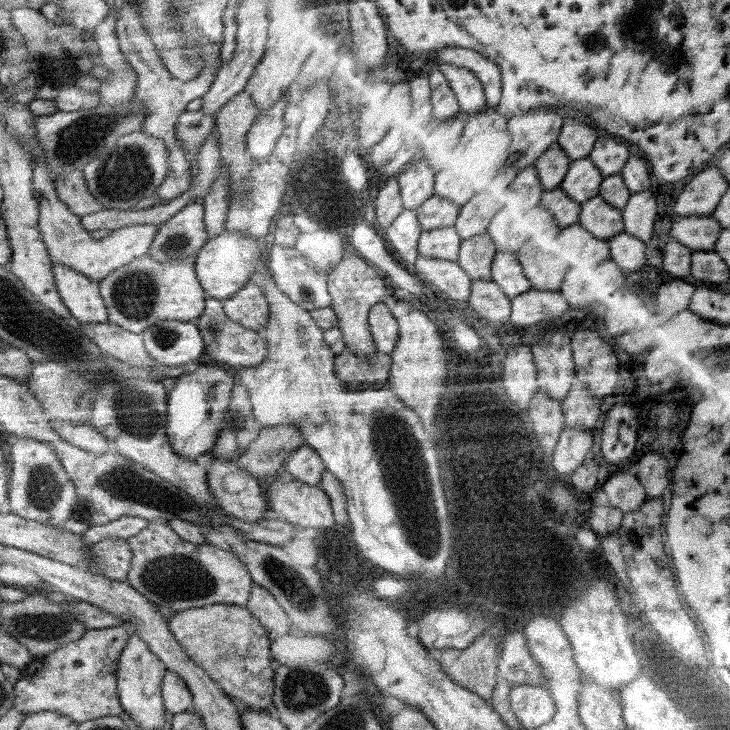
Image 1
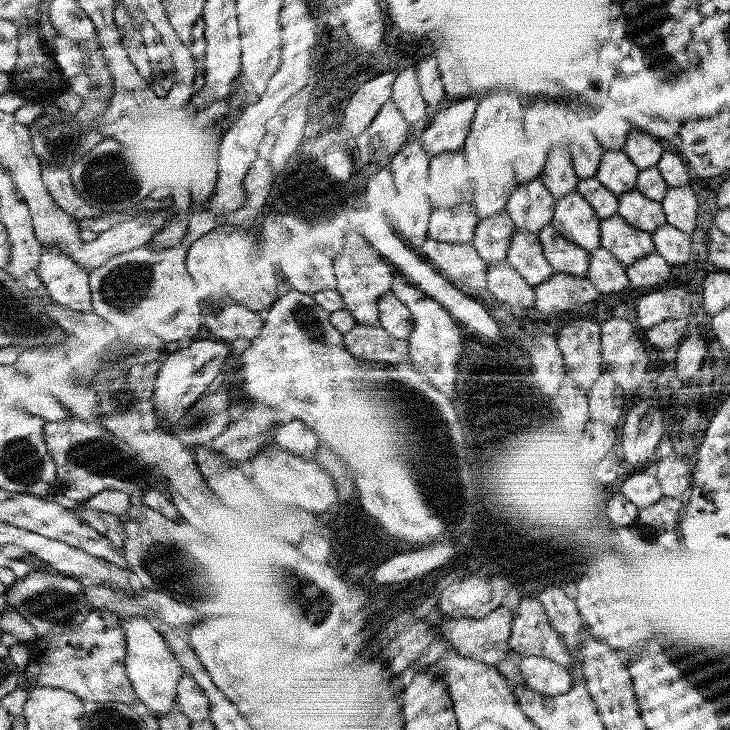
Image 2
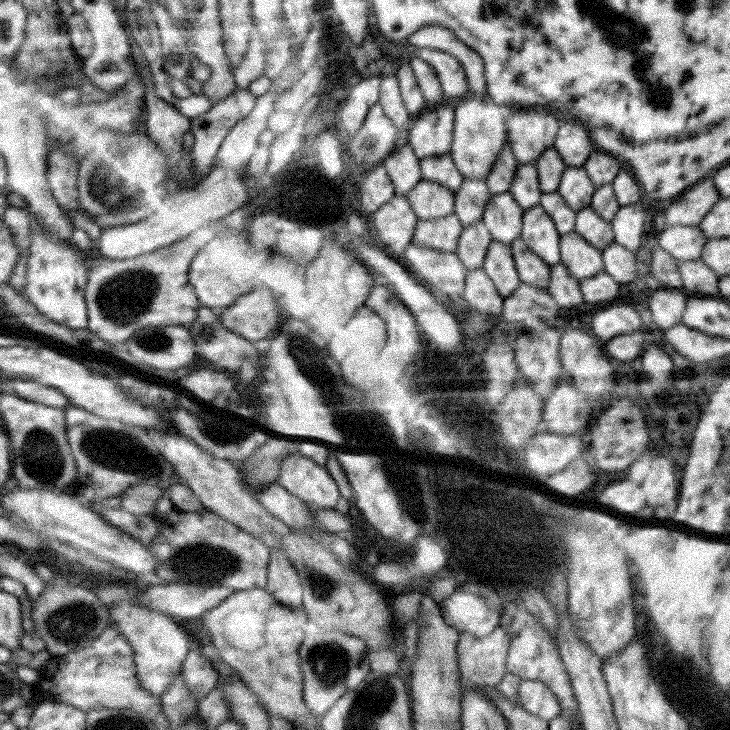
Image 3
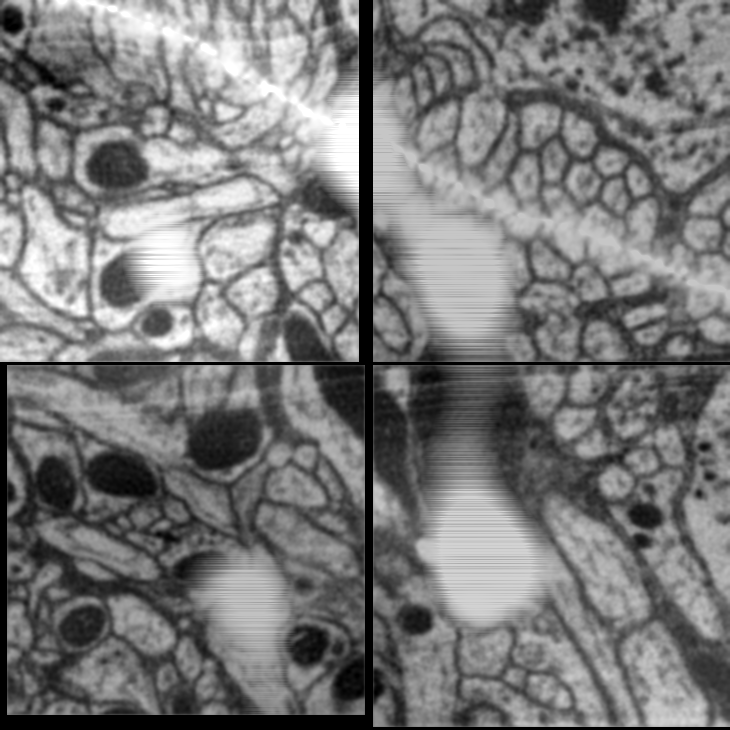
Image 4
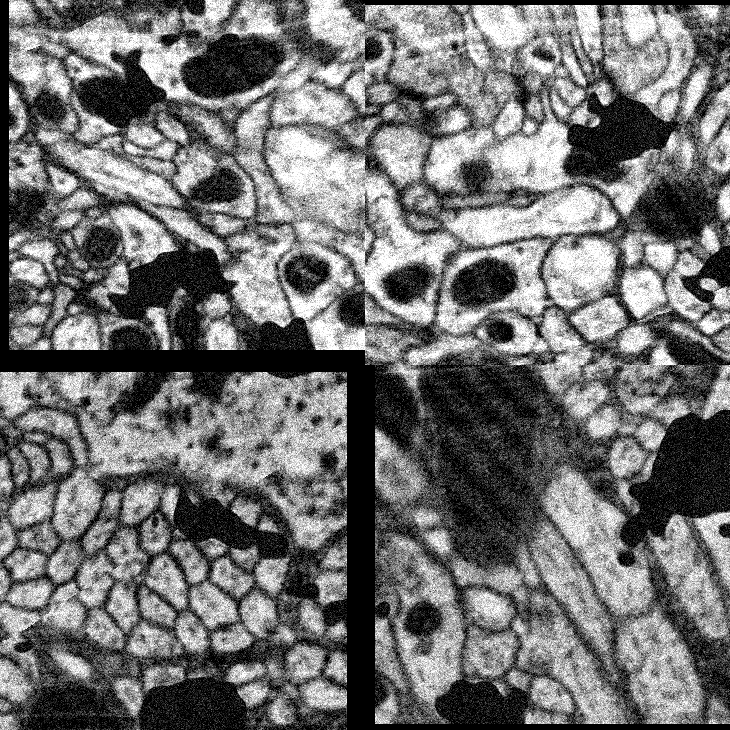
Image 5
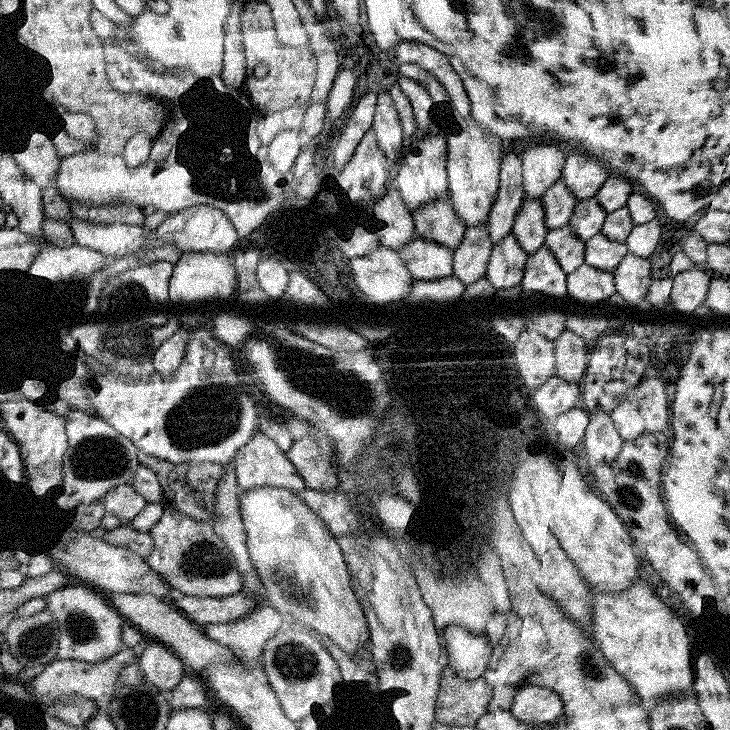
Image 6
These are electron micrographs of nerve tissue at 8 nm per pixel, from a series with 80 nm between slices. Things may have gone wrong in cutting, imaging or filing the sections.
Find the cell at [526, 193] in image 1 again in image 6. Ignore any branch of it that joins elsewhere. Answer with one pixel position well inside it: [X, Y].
[530, 231]

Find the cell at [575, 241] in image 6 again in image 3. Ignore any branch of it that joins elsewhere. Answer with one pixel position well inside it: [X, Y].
[565, 219]

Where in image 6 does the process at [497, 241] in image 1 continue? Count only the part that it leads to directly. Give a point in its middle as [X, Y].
[508, 267]

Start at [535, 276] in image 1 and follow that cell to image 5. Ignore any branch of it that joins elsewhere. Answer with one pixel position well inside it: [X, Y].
[153, 608]

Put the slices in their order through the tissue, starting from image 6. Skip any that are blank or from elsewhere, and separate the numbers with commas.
6, 5, 4, 3, 2, 1

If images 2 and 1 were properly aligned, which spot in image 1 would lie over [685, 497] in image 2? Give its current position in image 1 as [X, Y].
[669, 492]

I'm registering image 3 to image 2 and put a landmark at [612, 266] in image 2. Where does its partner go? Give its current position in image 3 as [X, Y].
[568, 284]

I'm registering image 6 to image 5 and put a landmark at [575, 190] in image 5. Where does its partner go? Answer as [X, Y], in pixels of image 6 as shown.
[199, 208]

